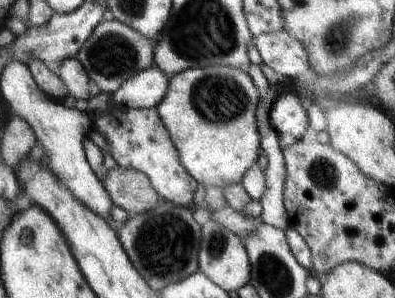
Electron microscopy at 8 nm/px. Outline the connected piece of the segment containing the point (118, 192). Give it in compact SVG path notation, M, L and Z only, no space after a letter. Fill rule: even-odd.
M118 167L115 170L108 170L102 183L113 204L126 210L130 216L154 209L159 202L159 194L151 186L149 178L142 172Z

